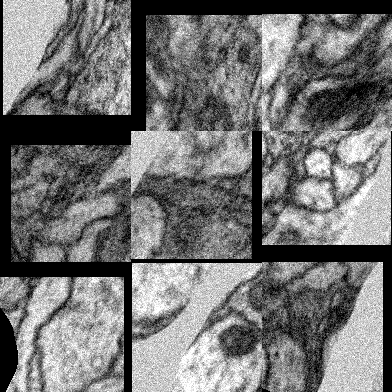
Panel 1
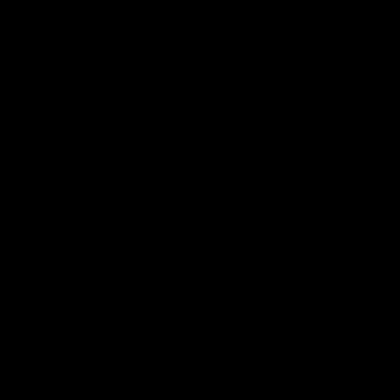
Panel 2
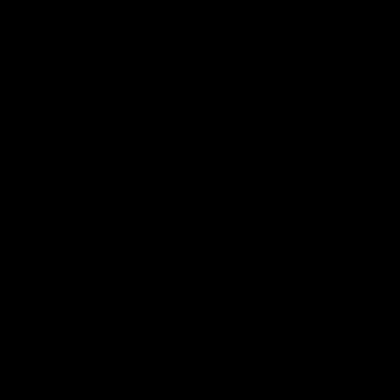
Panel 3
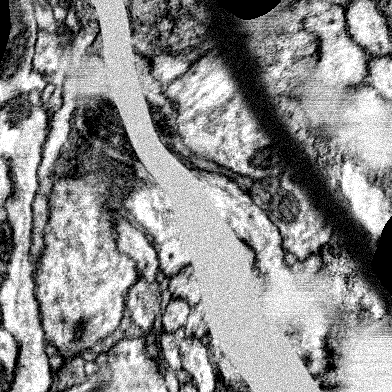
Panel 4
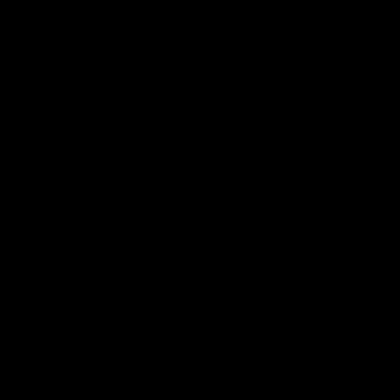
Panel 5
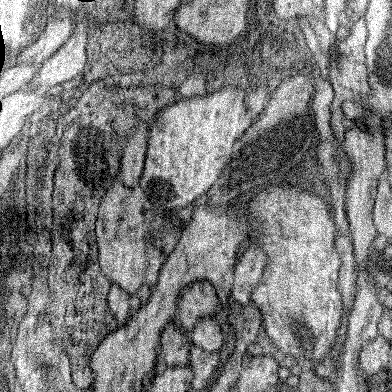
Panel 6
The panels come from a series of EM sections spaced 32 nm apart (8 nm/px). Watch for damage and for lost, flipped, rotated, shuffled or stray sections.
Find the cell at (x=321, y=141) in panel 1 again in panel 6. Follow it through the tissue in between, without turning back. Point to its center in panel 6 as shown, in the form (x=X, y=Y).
(x=203, y=366)

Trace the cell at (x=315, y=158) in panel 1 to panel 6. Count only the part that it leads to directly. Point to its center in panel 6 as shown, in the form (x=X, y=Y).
(x=208, y=335)

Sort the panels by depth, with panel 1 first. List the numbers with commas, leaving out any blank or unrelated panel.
1, 4, 6

